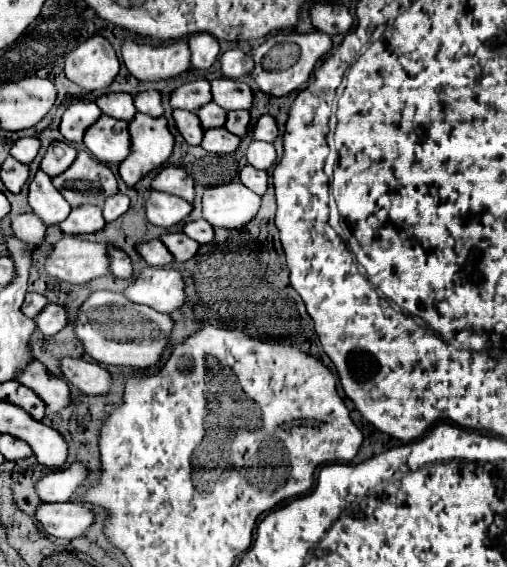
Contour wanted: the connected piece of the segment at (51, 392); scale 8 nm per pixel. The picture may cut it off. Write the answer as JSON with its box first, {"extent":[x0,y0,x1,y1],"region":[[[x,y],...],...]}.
{"extent":[16,361,70,413],"region":[[[30,361],[24,369],[20,369],[16,381],[32,389],[46,403],[48,413],[58,413],[70,405],[68,383],[52,375],[40,361]]]}

